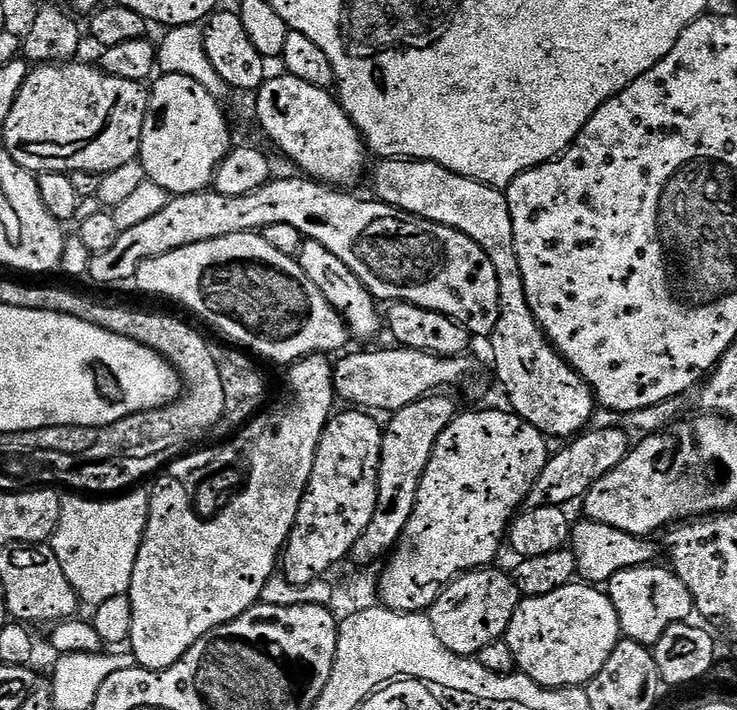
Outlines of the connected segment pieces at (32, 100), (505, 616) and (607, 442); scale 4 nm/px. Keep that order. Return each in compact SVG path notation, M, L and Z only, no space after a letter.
M68 62L61 67L59 63L40 64L28 73L22 90L10 110L10 118L2 125L3 148L10 158L18 162L26 171L41 172L96 172L103 174L126 166L126 162L140 155L144 119L148 113L149 93L144 84L135 84L126 78L114 78L98 66Z
M496 566L486 568L475 568L473 572L466 572L463 576L457 576L447 588L441 592L439 598L435 600L431 608L427 609L428 620L434 626L434 634L438 634L438 642L446 646L456 656L465 658L479 657L480 651L490 642L503 640L508 635L510 618L514 618L514 610L521 602L520 591L515 579L504 572L499 572Z
M619 428L610 430L588 430L575 437L561 452L553 451L549 455L546 466L542 474L534 482L530 490L526 504L528 508L554 508L557 506L568 506L571 500L579 501L610 470L615 468L625 460L630 451L629 433L623 432Z

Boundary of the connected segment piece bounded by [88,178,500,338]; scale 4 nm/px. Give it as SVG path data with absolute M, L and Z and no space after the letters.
M273 178L268 183L263 184L258 190L254 190L254 194L242 194L238 198L230 198L230 194L218 194L215 190L205 190L195 192L194 194L182 194L169 199L166 206L159 210L158 214L141 222L138 226L121 231L118 242L114 242L113 248L106 250L103 254L92 256L88 264L88 276L96 284L120 284L123 280L131 281L135 277L138 266L142 262L146 262L155 256L166 254L170 250L178 250L182 246L194 246L198 242L210 242L214 238L226 238L226 234L242 234L243 232L259 233L266 226L278 226L278 222L282 222L289 226L294 226L294 230L298 230L307 239L314 242L322 242L322 246L326 246L326 250L330 250L330 254L338 257L338 262L345 264L349 270L354 273L362 282L362 286L366 286L366 290L371 296L375 296L380 302L410 302L414 306L422 306L426 310L434 310L438 314L446 314L451 320L456 320L461 324L468 333L473 337L484 336L491 337L492 332L498 326L498 314L500 313L500 303L498 302L498 274L494 274L494 262L490 262L490 258L486 258L486 254L482 250L482 246L478 246L478 242L474 242L466 234L462 234L458 230L454 230L450 226L442 226L438 222L430 222L421 216L415 216L409 212L404 212L400 208L395 208L389 204L383 204L381 200L375 198L367 198L368 200L359 200L356 196L351 196L351 191L337 190L335 187L321 184L319 180L311 178L299 178L300 180L279 180Z

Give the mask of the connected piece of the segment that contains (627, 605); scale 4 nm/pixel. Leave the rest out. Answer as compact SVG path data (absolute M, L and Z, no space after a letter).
M645 566L631 568L614 574L606 581L606 591L618 614L621 633L627 639L655 646L658 638L670 630L670 626L685 623L693 615L694 605L690 590L667 567Z

